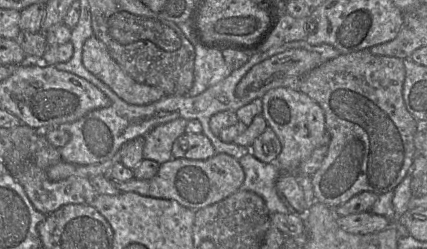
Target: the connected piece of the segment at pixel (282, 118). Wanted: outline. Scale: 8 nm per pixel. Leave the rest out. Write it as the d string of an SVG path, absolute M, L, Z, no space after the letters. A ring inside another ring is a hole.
M283 86L268 90L261 100L263 116L282 145L276 162L283 173L297 173L299 164L320 145L327 132L324 110L308 94Z

